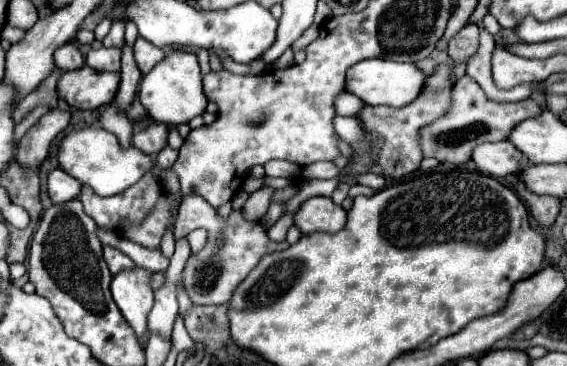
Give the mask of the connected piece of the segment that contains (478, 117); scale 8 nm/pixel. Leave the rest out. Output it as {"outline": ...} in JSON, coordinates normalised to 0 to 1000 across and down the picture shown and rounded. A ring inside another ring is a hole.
{"outline":[[[815,208],[797,246],[797,295],[776,328],[755,339],[741,355],[741,393],[748,426],[765,426],[776,443],[818,448],[829,437],[832,410],[850,388],[892,383],[896,361],[928,322],[945,322],[956,290],[938,268],[917,279],[871,279],[861,273],[854,246],[829,208]],[[832,268],[832,273],[829,273]]]}

